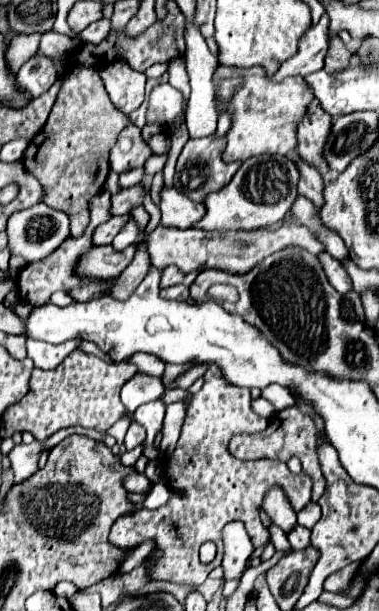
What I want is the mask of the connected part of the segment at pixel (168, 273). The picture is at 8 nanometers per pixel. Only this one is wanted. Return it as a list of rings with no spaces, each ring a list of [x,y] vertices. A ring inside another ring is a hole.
[[[166,267],[162,271],[162,281],[160,281],[160,287],[172,287],[172,285],[182,285],[182,283],[192,283],[194,275],[184,275],[178,267]]]

